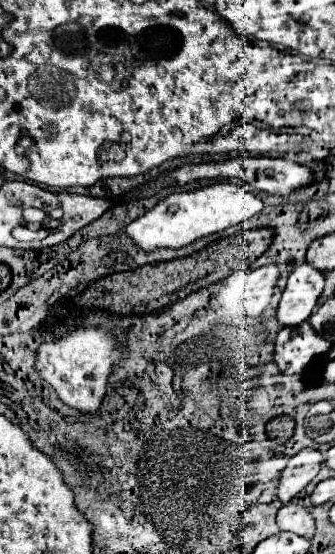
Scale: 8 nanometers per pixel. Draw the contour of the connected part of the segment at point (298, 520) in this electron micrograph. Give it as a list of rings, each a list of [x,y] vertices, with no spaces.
[[[285,504],[277,514],[277,524],[281,530],[295,532],[303,538],[313,538],[315,534],[315,518],[301,504]]]

